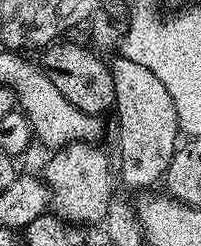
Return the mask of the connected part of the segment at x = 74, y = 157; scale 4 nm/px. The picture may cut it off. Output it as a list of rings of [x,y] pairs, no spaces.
[[[77,142],[57,148],[49,155],[52,157],[42,171],[43,179],[50,189],[51,203],[55,211],[66,220],[99,225],[107,218],[108,204],[114,200],[114,164],[108,161],[102,149],[96,147],[100,146],[92,142]]]

